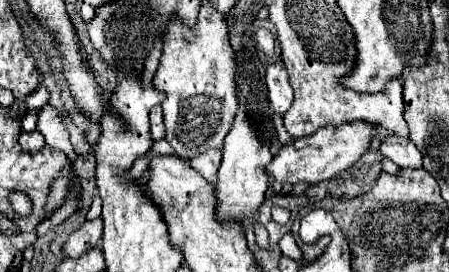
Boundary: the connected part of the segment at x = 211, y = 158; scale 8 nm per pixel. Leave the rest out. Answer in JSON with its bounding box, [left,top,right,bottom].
[188,149,222,183]

